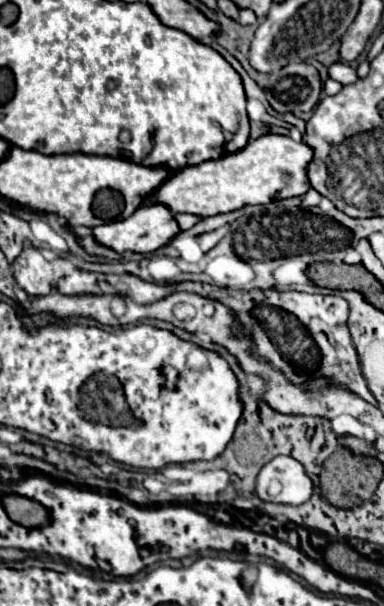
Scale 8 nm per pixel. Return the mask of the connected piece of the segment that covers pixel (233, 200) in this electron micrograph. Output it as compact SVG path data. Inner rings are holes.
M267 133L255 141L249 141L243 149L235 153L205 161L195 167L185 167L183 173L175 173L175 177L171 177L171 181L167 181L167 185L163 185L163 189L159 189L159 193L155 193L155 197L151 197L151 201L145 201L145 203L151 205L151 203L163 201L173 213L195 213L199 217L211 217L217 213L229 213L229 211L241 209L245 205L263 205L279 199L297 197L311 189L309 177L305 175L311 159L313 159L313 147L309 147L305 141L295 141L287 135Z

